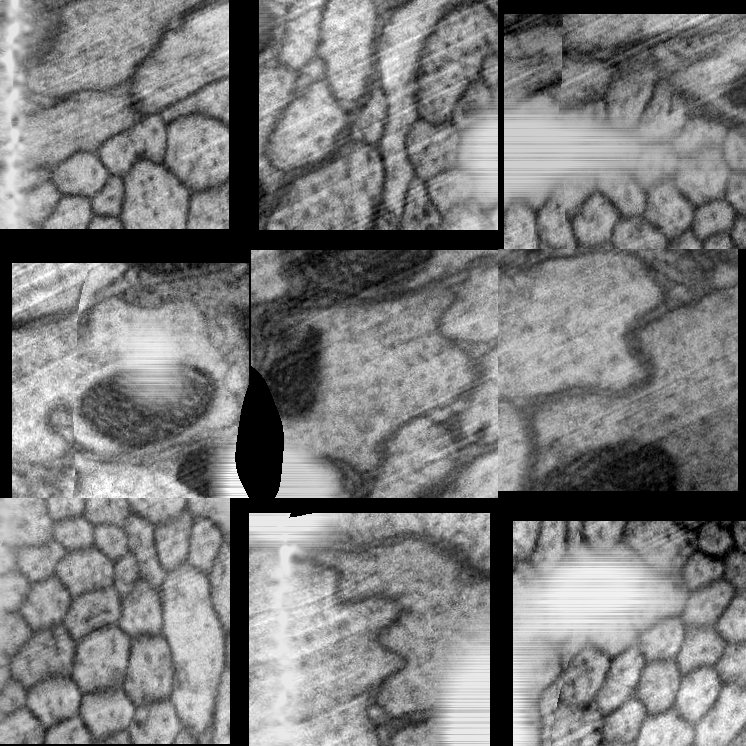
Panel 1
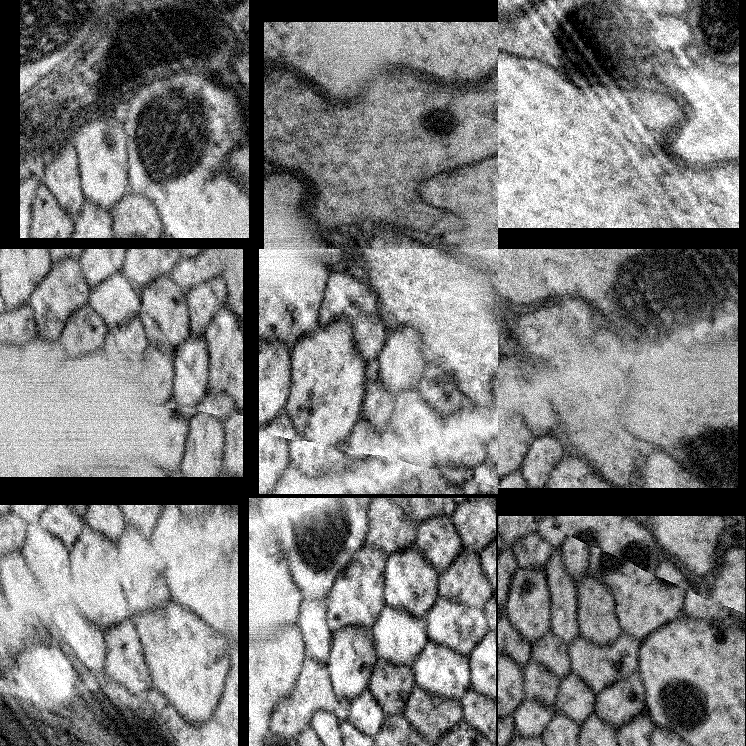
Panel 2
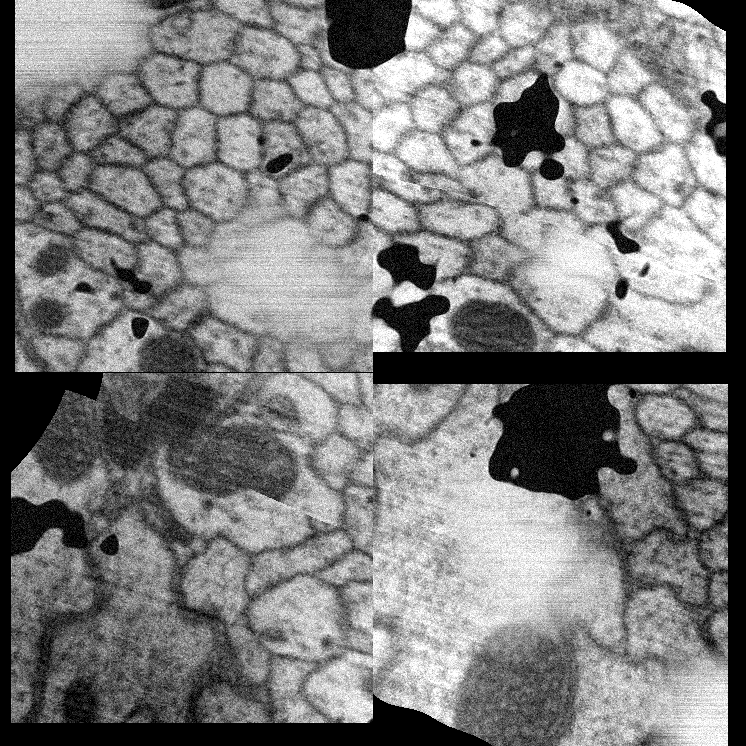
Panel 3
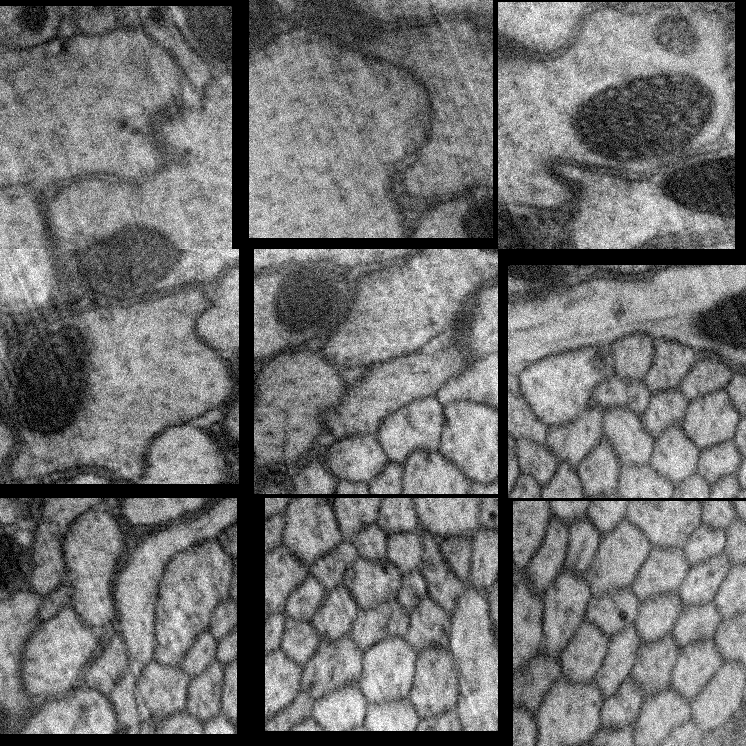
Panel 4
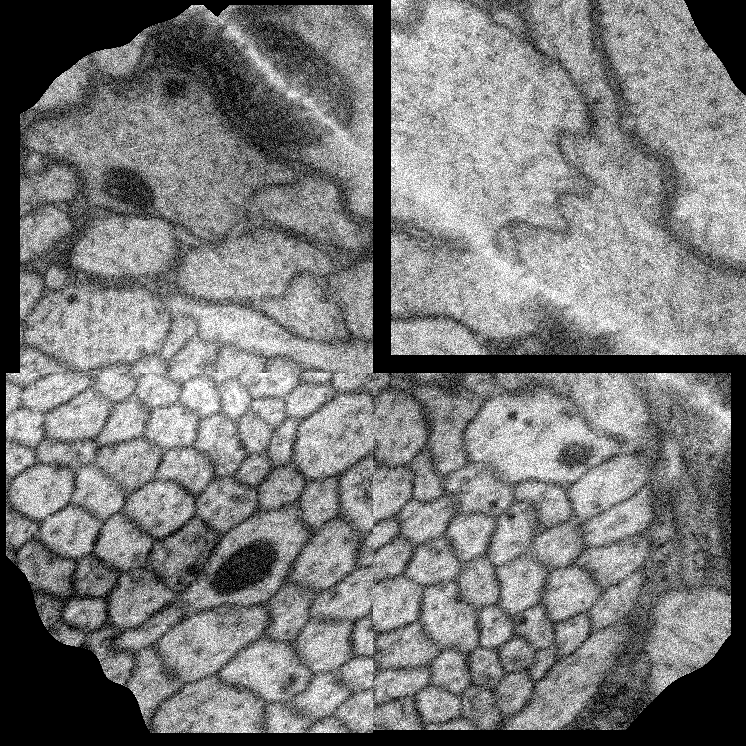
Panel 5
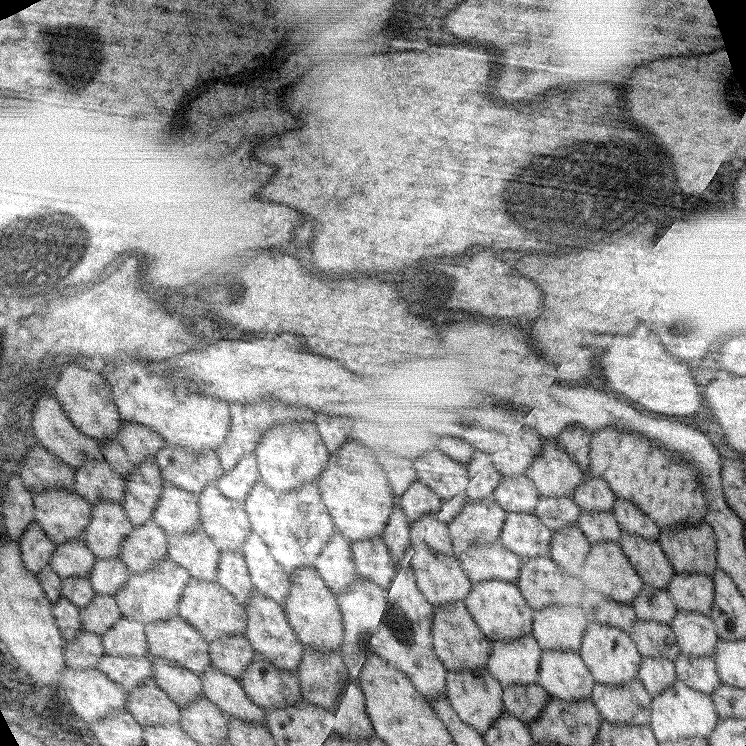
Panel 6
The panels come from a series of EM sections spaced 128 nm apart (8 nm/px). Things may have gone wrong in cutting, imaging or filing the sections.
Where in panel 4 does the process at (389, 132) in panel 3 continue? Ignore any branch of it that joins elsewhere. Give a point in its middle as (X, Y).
(598, 473)

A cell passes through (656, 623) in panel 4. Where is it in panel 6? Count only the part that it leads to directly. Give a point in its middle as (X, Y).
(178, 680)

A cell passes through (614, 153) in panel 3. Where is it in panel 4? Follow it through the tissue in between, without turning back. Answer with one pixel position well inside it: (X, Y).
(654, 660)

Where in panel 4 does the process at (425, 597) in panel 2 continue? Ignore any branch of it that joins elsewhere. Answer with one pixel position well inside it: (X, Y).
(388, 667)

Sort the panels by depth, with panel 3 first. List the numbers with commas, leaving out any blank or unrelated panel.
3, 2, 5, 6, 1, 4

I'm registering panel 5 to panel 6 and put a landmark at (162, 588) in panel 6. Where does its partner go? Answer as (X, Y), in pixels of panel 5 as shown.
(428, 622)

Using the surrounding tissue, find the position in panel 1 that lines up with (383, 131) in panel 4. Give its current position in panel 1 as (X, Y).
(380, 649)

